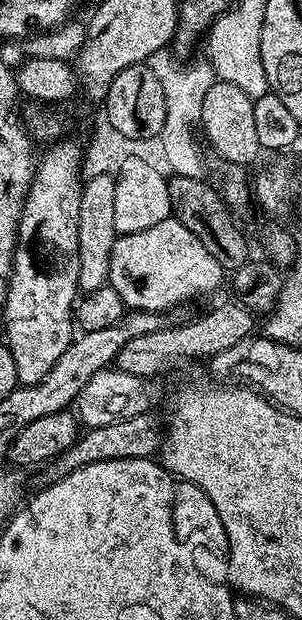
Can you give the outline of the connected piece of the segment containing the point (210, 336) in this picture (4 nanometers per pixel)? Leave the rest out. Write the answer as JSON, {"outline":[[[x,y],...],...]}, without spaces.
{"outline":[[[228,301],[223,303],[222,306],[215,307],[214,310],[207,311],[202,318],[197,318],[194,322],[187,323],[186,326],[165,324],[162,325],[160,330],[147,332],[138,338],[132,338],[117,353],[116,369],[134,374],[140,378],[156,379],[157,374],[165,374],[168,370],[173,370],[176,366],[191,361],[192,358],[208,360],[213,355],[239,344],[239,340],[248,338],[254,333],[253,322],[255,322],[255,316],[248,308],[236,301]]]}

